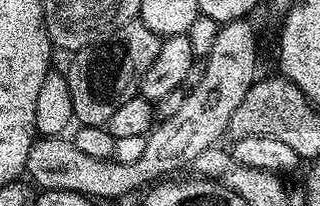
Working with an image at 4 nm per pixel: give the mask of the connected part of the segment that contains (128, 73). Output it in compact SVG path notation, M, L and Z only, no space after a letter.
M132 22L109 34L109 38L100 44L93 44L90 48L83 48L74 53L68 59L71 61L65 69L69 91L72 94L74 119L80 125L106 126L109 118L113 118L114 112L124 102L129 102L129 98L137 95L145 70L149 70L149 66L153 66L153 58L157 58L160 43L160 36L149 30L149 26Z

